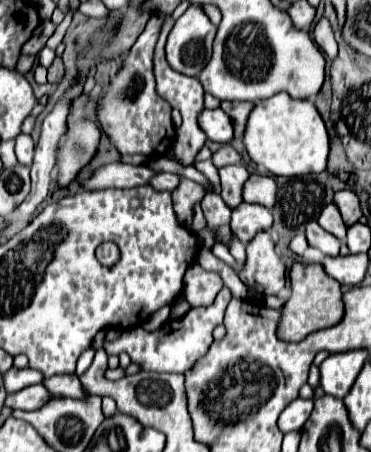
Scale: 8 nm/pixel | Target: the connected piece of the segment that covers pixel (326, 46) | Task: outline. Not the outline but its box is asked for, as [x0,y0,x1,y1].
[313,16,337,58]

